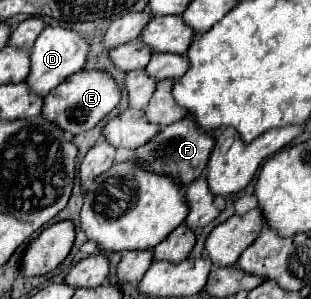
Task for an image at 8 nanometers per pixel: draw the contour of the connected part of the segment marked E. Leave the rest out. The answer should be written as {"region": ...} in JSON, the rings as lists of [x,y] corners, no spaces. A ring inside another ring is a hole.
{"region":[[[78,71],[68,81],[58,85],[48,97],[44,97],[42,117],[52,121],[64,133],[78,135],[92,129],[98,121],[102,121],[120,101],[120,89],[114,87],[116,83],[104,71]]]}

